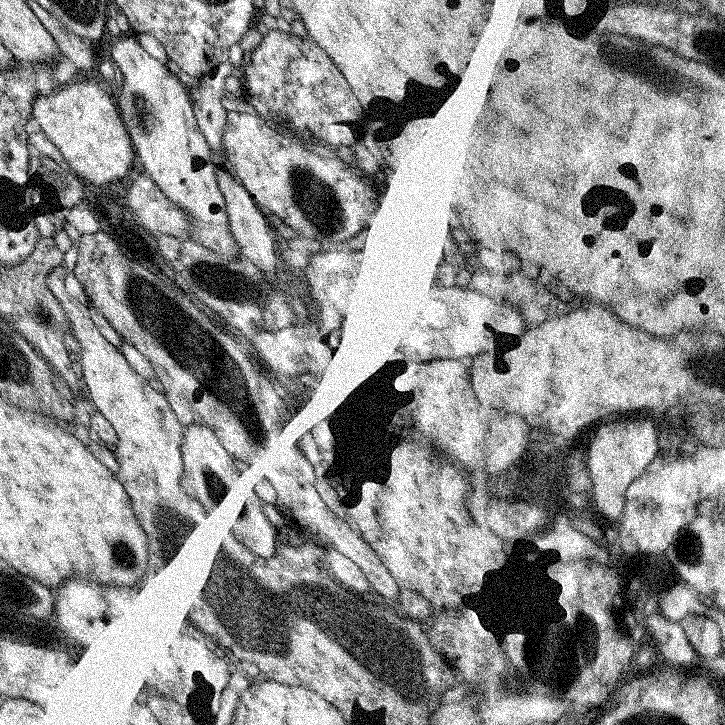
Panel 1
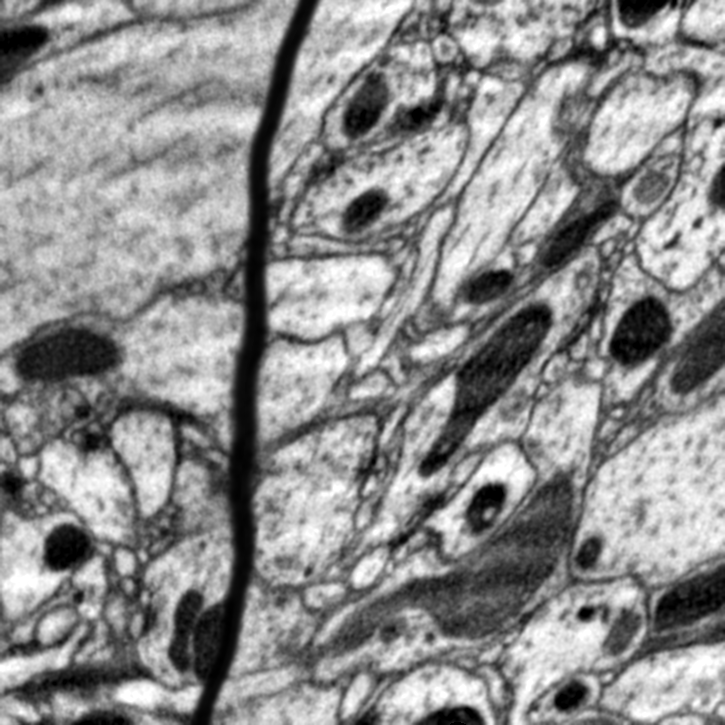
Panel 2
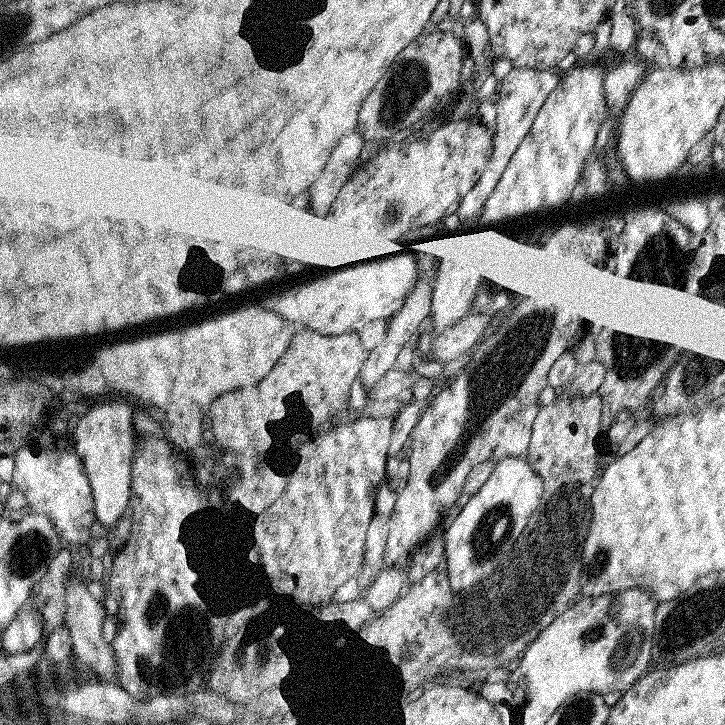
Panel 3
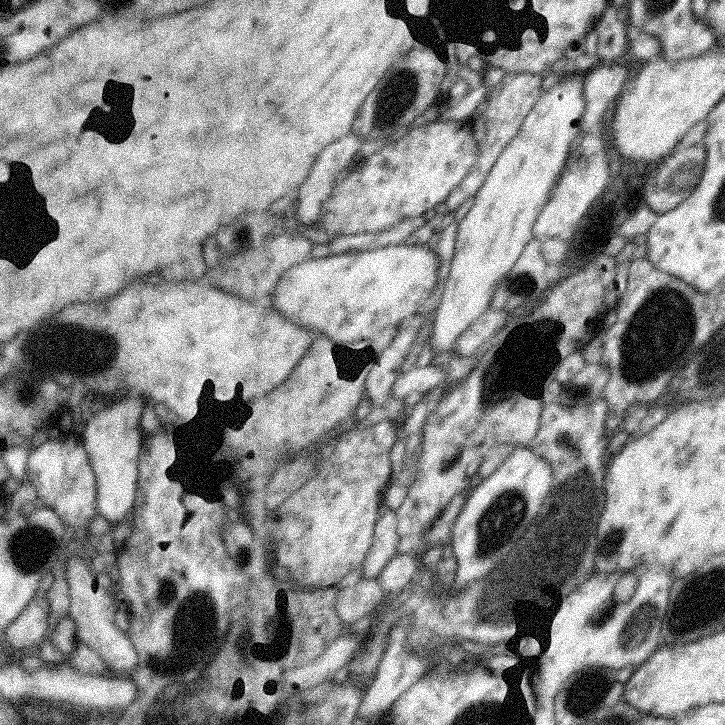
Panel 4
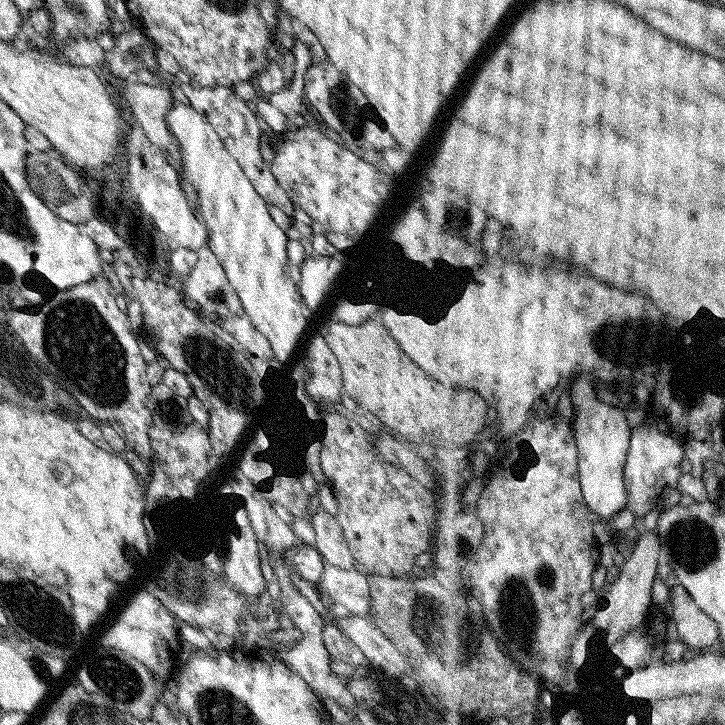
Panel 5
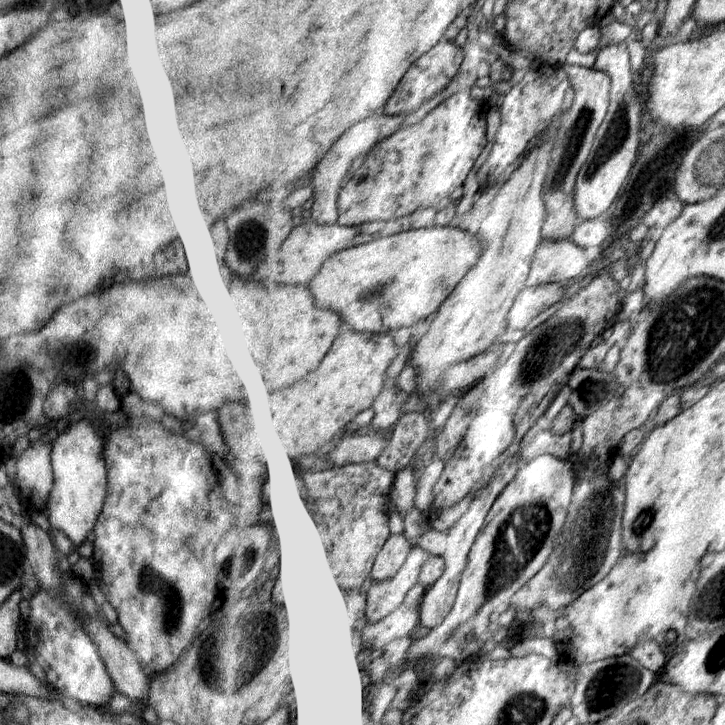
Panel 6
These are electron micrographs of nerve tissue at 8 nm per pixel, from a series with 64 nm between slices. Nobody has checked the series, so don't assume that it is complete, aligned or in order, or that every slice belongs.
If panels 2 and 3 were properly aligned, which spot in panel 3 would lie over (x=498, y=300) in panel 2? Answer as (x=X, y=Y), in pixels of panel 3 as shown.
(x=504, y=298)

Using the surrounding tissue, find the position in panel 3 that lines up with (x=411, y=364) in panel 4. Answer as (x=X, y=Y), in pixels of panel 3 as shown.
(x=403, y=362)

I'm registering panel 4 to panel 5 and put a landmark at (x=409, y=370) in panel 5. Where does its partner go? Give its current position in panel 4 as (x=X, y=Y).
(x=295, y=384)

